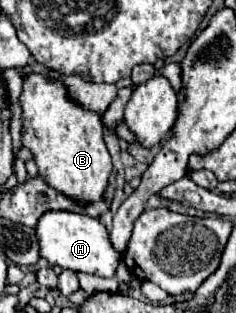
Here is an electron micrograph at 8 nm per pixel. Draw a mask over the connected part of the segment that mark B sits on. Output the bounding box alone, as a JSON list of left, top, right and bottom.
[20,73,112,203]

